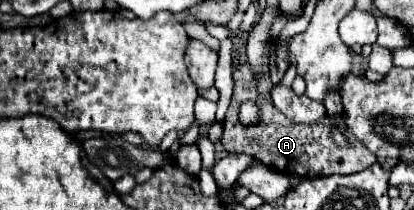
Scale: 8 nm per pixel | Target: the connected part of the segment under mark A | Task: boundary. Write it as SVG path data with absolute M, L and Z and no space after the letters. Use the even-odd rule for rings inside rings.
M237 48L235 50L237 58L239 58L239 66L233 72L233 80L235 80L235 88L233 88L233 98L231 98L231 106L225 114L223 120L223 138L221 144L227 152L243 152L243 154L251 154L255 158L259 158L259 162L263 162L265 166L271 166L283 174L297 174L299 178L317 178L317 176L327 176L327 174L355 174L359 170L369 168L371 164L375 164L375 156L369 154L343 126L343 122L339 122L339 128L347 134L347 138L351 140L353 148L349 150L341 150L337 148L337 144L329 138L329 126L331 120L325 118L317 124L295 124L289 118L285 118L273 104L269 98L261 98L257 94L255 88L255 76L249 70L249 66L245 64L245 48ZM253 100L257 102L259 108L259 124L253 126L243 126L239 122L239 108L243 102Z

